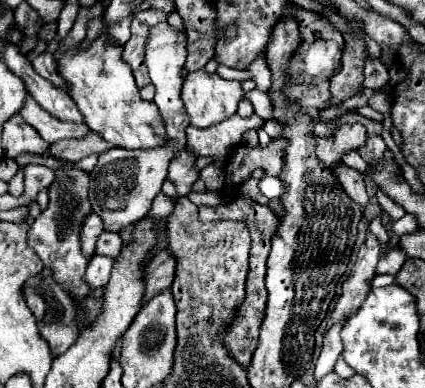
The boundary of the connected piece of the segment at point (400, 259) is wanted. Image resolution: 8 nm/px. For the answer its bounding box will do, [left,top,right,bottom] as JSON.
[377,248,407,276]

